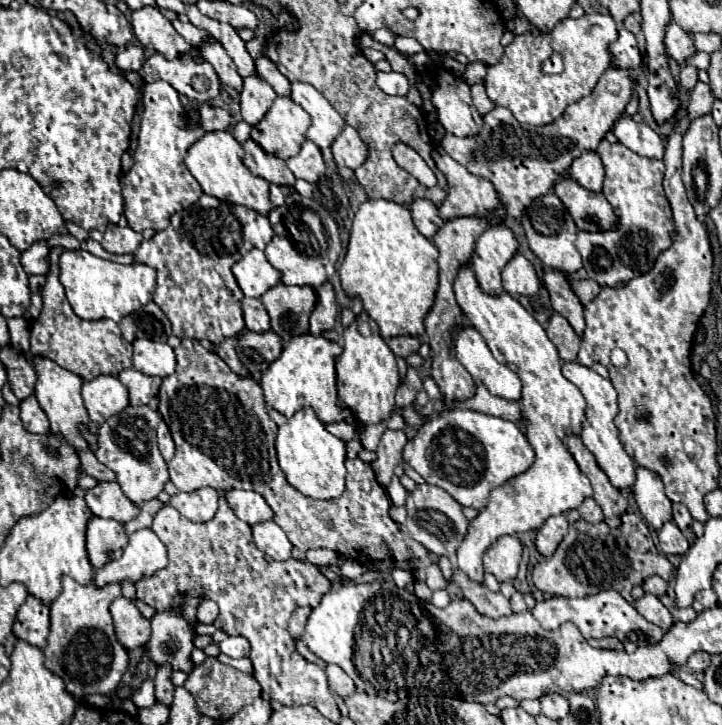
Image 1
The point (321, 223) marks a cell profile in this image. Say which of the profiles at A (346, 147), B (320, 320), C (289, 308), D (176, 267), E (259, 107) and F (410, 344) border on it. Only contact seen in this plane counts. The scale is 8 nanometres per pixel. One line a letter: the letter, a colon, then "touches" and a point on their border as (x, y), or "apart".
A: apart
B: touches (322, 283)
C: touches (297, 285)
D: touches (273, 232)
E: apart
F: apart

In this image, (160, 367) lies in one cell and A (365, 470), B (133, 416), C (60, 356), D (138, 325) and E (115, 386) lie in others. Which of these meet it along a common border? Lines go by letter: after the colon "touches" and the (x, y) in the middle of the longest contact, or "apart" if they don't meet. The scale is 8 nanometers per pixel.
A: touches (175, 367)
B: apart
C: touches (132, 354)
D: touches (150, 339)
E: apart

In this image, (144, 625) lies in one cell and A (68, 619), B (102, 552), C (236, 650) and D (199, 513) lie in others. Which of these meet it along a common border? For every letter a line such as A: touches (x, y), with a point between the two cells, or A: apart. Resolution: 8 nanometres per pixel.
A: touches (113, 624)
B: apart
C: apart
D: apart

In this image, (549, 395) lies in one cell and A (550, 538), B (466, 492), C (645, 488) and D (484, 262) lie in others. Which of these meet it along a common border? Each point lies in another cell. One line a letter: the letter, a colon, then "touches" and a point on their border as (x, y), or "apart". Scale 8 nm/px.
A: touches (544, 522)
B: touches (513, 475)
C: apart
D: touches (480, 284)

